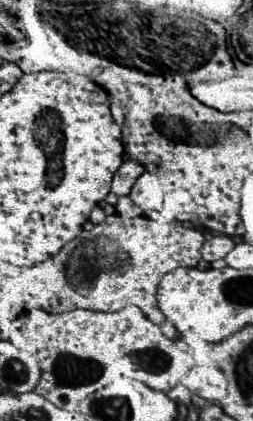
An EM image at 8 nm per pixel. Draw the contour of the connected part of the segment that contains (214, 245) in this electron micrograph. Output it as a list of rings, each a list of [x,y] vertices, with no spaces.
[[[212,236],[202,246],[202,258],[206,262],[214,262],[214,260],[224,258],[232,248],[234,248],[234,240],[230,236]]]

